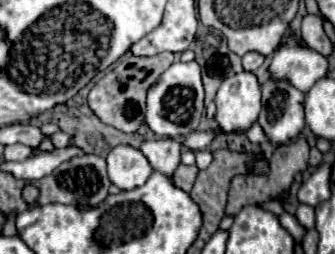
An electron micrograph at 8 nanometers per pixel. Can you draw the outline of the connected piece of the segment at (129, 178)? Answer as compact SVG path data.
M130 145L114 147L108 153L106 163L108 163L110 181L122 191L144 185L146 179L152 175L152 167L148 159L142 155L142 151Z

